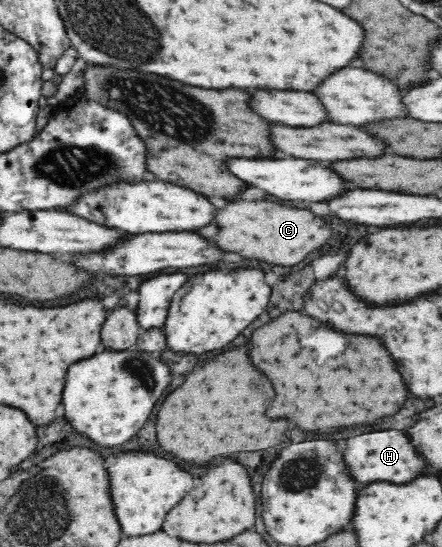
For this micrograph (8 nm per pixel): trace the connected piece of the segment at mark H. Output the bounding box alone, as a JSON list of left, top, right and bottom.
[342,430,424,484]

